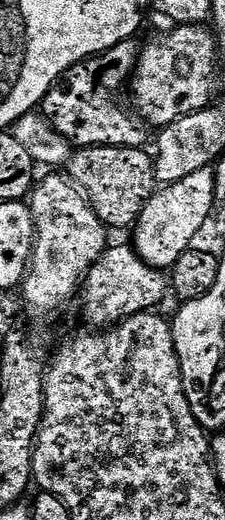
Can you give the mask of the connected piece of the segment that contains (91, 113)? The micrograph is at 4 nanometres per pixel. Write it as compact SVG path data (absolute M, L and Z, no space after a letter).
M136 37L120 42L114 50L86 58L75 64L47 92L39 110L74 147L87 146L136 146L146 145L151 127L140 114L121 103L121 93L126 93L142 43Z

